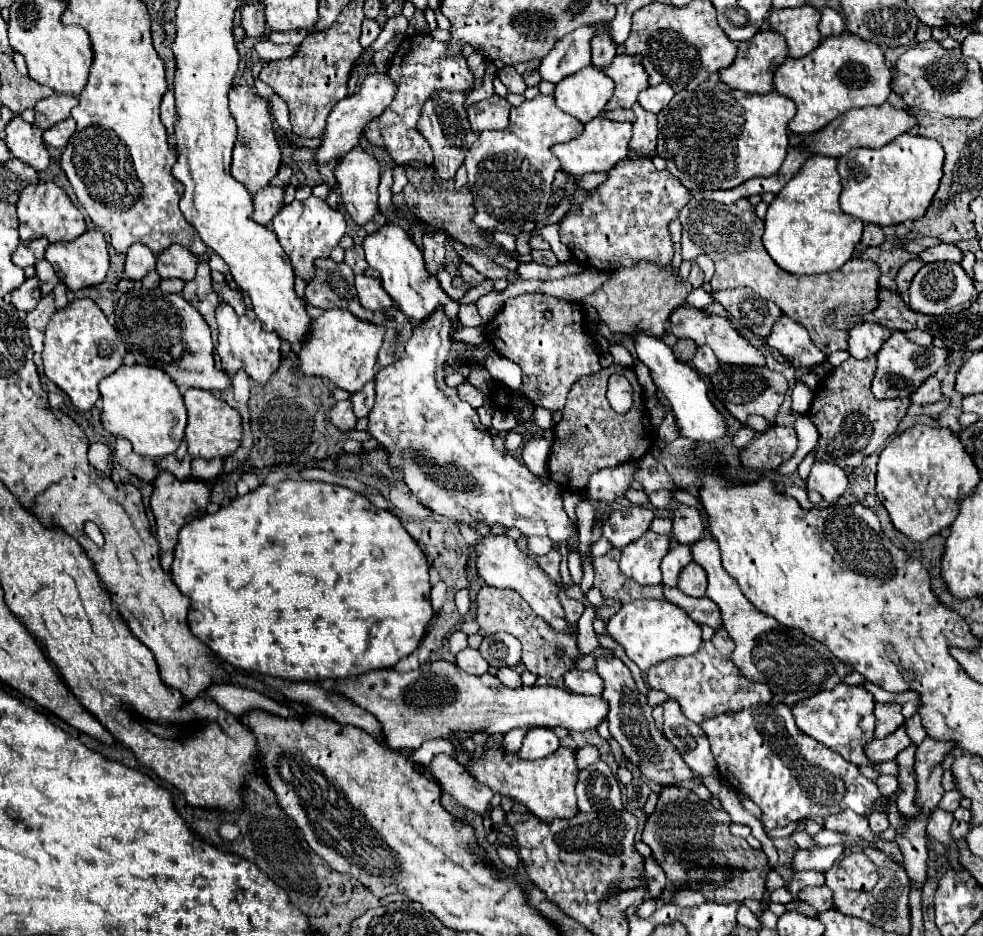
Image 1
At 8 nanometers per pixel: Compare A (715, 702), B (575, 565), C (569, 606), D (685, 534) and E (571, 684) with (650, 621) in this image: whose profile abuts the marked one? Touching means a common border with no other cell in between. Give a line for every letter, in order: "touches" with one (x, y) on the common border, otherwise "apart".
A: touches (675, 657)
B: apart
C: apart
D: apart
E: apart

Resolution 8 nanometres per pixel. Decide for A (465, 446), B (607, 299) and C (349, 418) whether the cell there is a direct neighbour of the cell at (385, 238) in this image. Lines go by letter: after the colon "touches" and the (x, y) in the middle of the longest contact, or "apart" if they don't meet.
A: touches (436, 310)
B: apart
C: apart

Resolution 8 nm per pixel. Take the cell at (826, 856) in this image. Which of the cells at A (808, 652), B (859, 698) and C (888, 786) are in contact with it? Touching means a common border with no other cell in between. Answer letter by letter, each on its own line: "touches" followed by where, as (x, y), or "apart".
A: apart
B: apart
C: apart

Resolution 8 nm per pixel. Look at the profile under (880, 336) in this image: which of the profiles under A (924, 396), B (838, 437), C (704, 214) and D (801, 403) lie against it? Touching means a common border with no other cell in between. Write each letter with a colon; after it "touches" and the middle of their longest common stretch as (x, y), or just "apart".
A: apart
B: touches (862, 359)
C: touches (849, 331)
D: apart

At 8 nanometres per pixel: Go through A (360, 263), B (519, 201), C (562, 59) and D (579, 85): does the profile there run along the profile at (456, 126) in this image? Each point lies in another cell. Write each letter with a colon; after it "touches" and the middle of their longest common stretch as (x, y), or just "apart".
A: apart
B: touches (468, 150)
C: apart
D: apart

